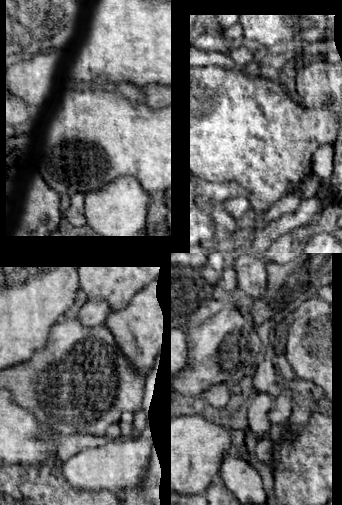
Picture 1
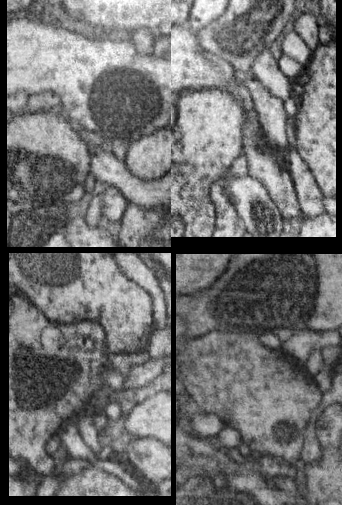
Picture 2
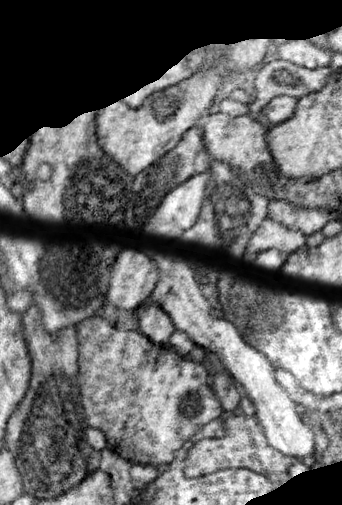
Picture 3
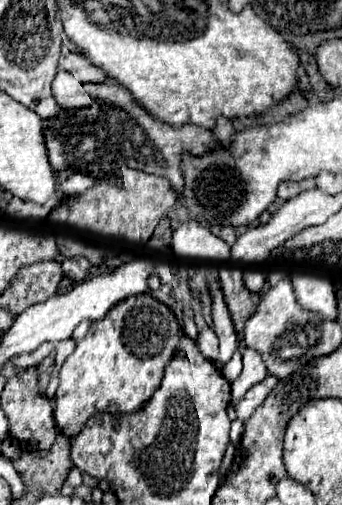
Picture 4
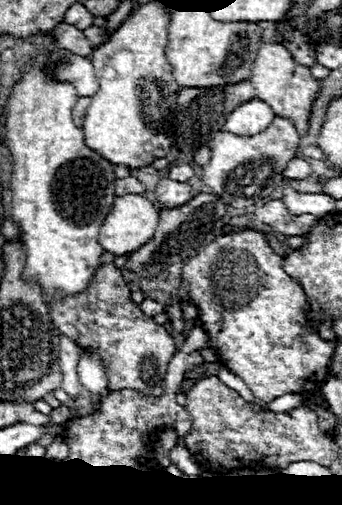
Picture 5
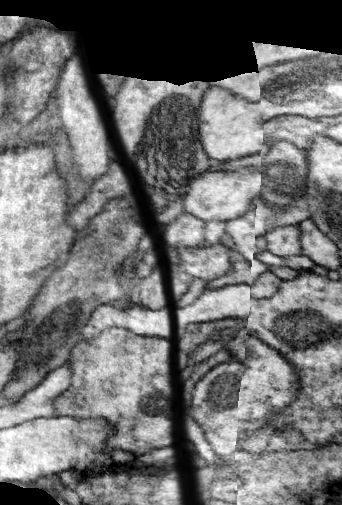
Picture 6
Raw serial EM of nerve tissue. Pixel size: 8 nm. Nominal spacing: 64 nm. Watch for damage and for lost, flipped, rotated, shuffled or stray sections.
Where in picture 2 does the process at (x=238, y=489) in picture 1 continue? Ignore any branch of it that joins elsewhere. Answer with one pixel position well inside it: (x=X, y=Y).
(x=272, y=119)

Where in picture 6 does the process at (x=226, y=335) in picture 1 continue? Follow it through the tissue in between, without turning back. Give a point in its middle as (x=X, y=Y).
(x=273, y=198)

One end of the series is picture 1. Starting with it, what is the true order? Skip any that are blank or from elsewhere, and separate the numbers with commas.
1, 5, 2, 3, 4, 6

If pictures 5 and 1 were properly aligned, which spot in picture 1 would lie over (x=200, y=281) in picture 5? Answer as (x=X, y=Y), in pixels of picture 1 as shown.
(x=195, y=68)

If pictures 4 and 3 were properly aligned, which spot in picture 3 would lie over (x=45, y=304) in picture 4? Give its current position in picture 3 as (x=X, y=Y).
(x=268, y=427)

